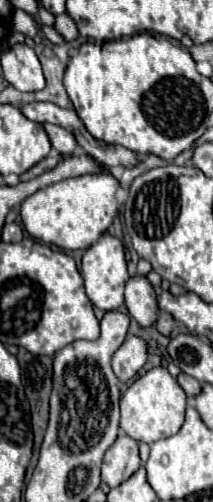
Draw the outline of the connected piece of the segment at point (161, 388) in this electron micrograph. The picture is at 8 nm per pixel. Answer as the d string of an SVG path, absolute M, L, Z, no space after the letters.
M153 367L151 371L147 371L143 377L139 377L121 397L121 427L125 429L125 433L129 437L133 437L135 441L143 441L143 443L155 443L157 439L165 439L175 435L183 421L185 421L185 407L187 407L187 395L181 389L181 385L177 383L175 377L171 377L171 373L165 367Z

